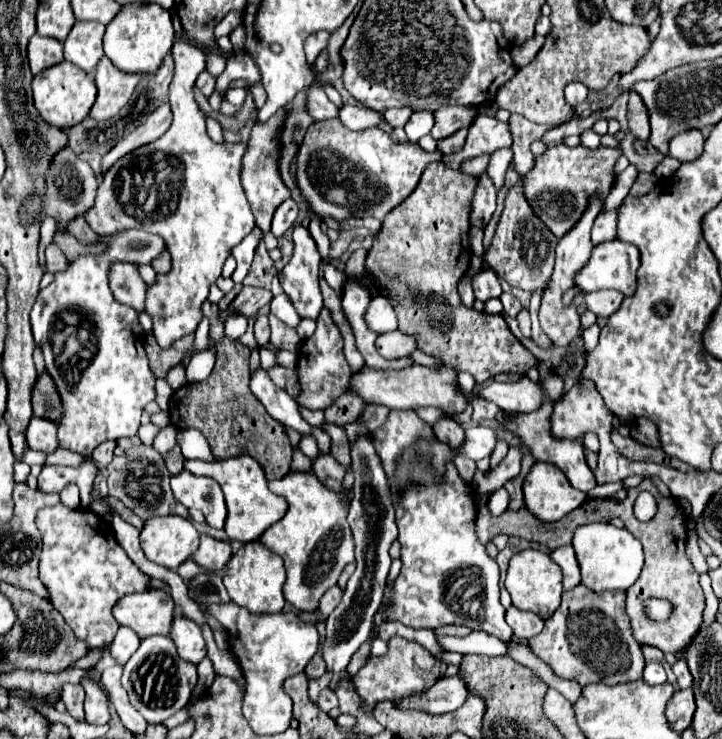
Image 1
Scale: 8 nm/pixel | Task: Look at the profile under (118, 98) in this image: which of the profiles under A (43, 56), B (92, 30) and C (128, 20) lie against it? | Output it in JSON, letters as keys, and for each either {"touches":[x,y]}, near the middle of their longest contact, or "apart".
{"A":"apart","B":{"touches":[97,64]},"C":{"touches":[120,69]}}

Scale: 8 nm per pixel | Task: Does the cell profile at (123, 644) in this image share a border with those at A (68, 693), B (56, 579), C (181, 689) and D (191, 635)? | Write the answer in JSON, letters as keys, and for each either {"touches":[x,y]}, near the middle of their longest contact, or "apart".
{"A":"apart","B":{"touches":[114,637]},"C":{"touches":[133,654]},"D":"apart"}

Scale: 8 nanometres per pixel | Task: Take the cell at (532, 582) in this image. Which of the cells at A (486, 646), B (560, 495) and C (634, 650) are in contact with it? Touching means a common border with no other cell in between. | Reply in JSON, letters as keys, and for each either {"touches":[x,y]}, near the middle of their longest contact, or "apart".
{"A":"apart","B":"apart","C":{"touches":[556,609]}}

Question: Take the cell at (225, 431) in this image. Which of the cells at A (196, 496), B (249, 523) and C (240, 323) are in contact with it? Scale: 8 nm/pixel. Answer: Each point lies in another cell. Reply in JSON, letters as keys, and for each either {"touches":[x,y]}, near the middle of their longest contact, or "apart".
{"A":"apart","B":{"touches":[251,457]},"C":{"touches":[231,337]}}

